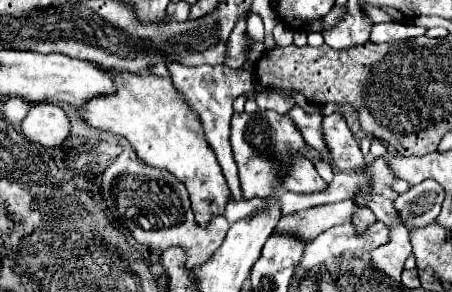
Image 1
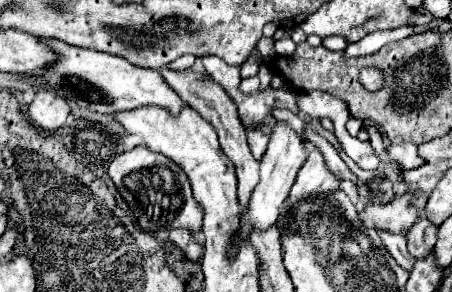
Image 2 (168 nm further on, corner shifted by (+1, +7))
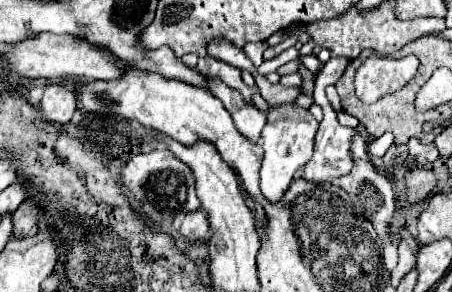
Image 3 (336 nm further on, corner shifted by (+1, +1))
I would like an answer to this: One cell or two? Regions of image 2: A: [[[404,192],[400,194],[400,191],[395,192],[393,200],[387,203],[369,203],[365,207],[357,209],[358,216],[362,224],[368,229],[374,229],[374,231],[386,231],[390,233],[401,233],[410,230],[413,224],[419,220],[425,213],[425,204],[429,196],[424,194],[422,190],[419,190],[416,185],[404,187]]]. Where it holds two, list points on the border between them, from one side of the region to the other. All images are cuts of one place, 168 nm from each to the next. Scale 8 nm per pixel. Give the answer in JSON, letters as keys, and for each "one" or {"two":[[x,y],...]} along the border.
{"A":"one"}

